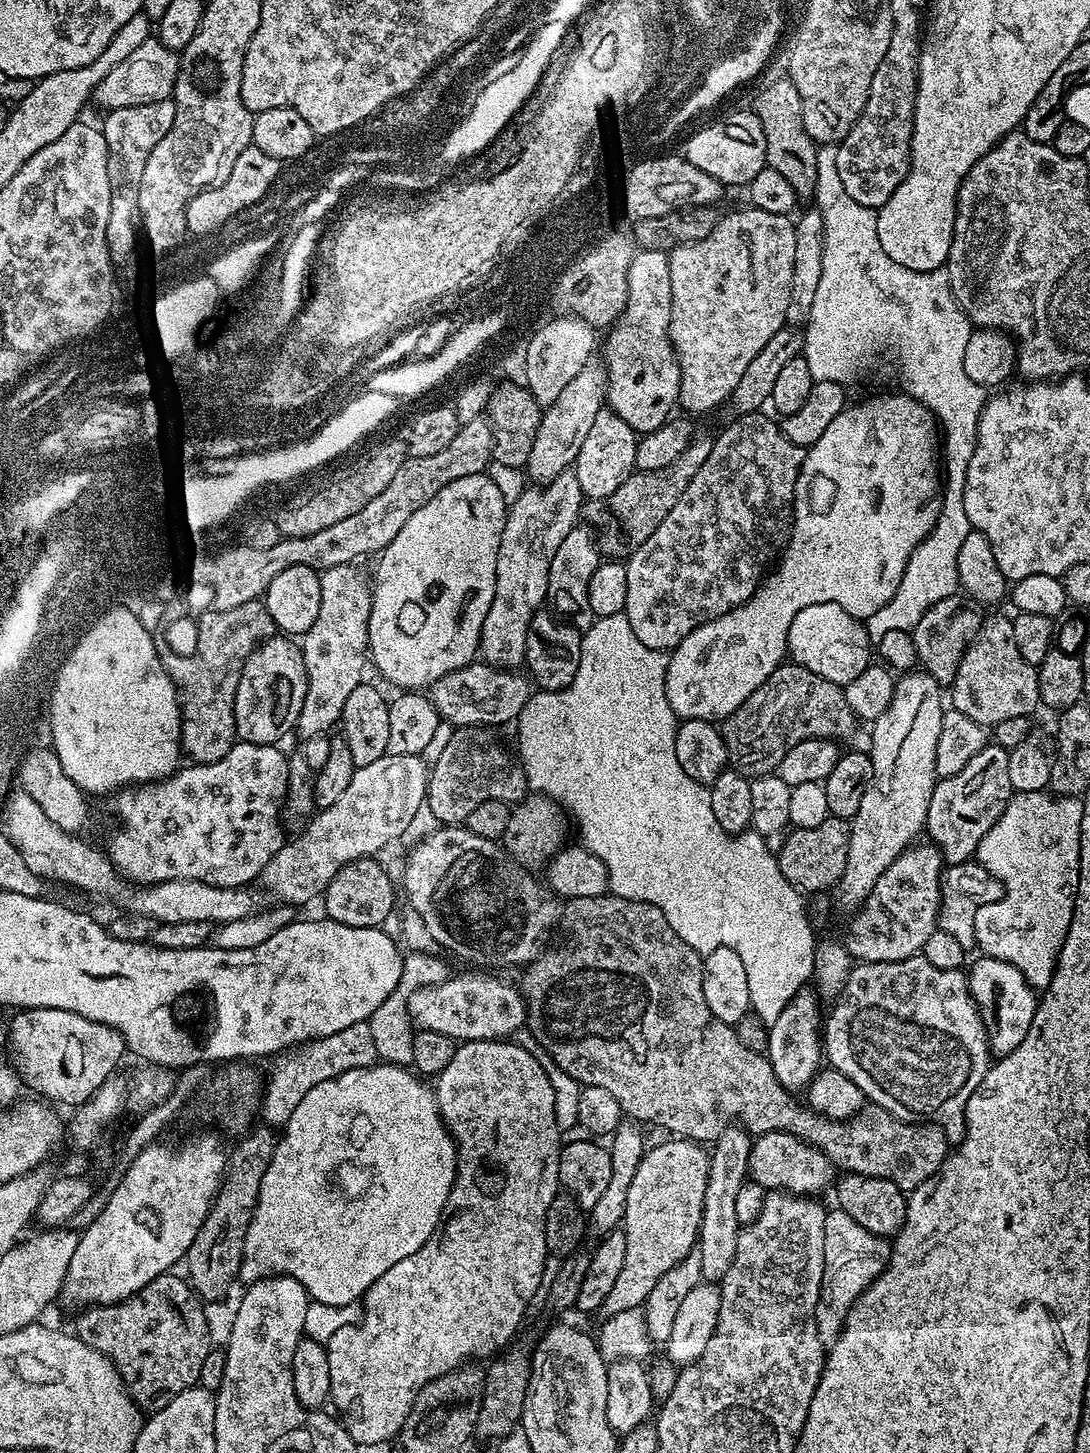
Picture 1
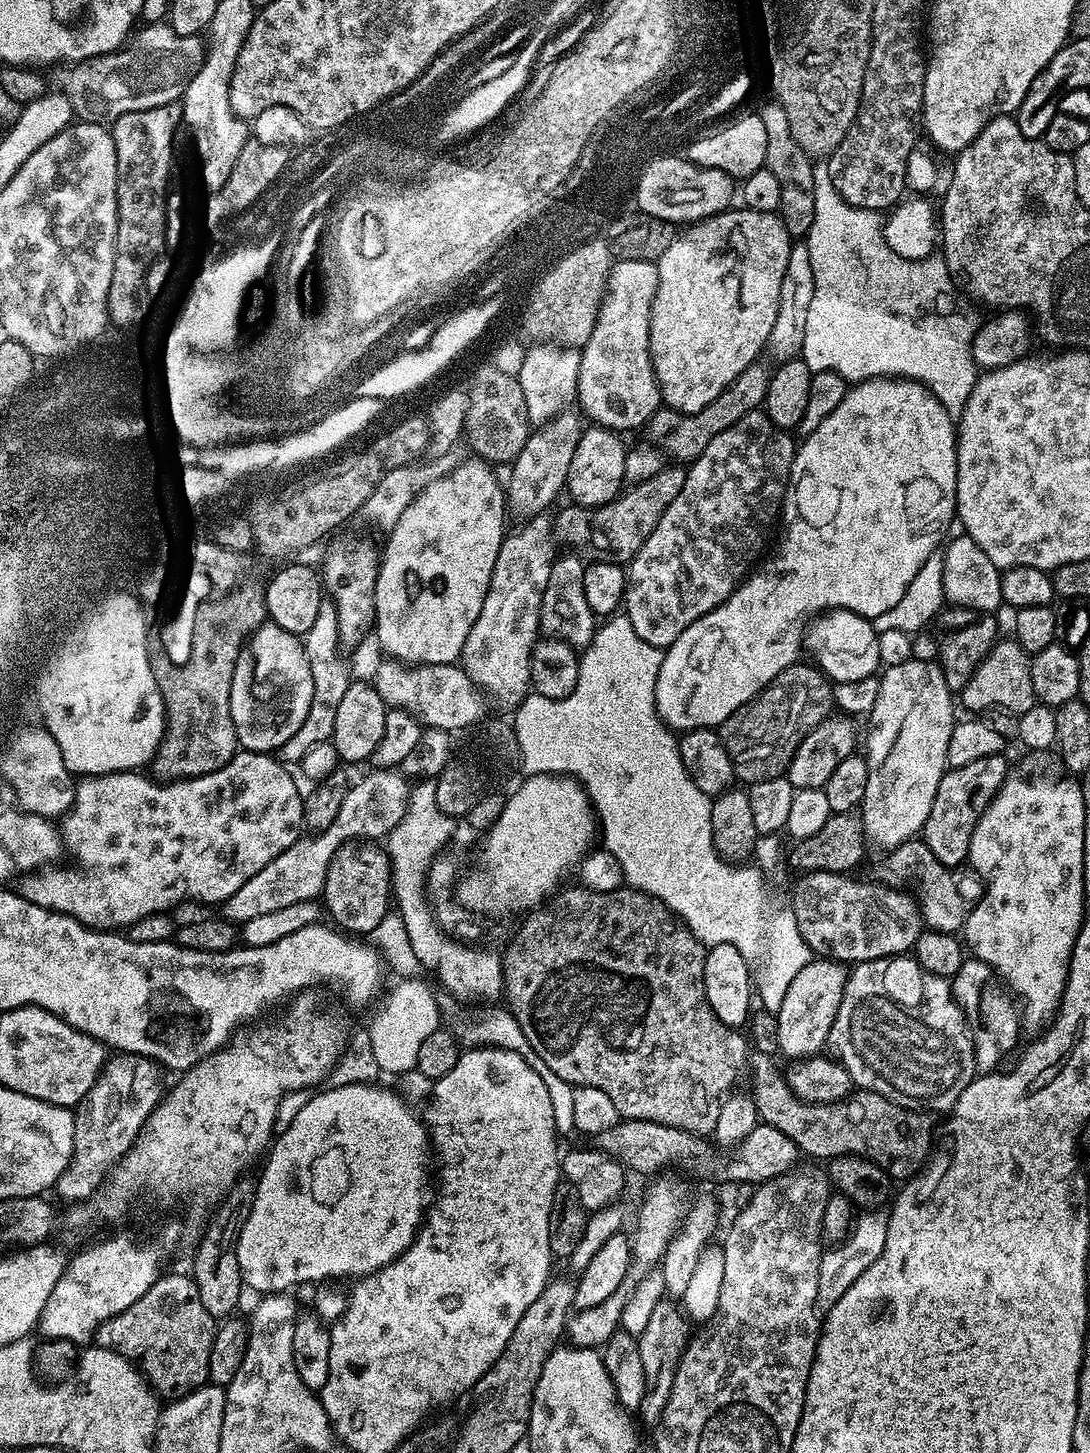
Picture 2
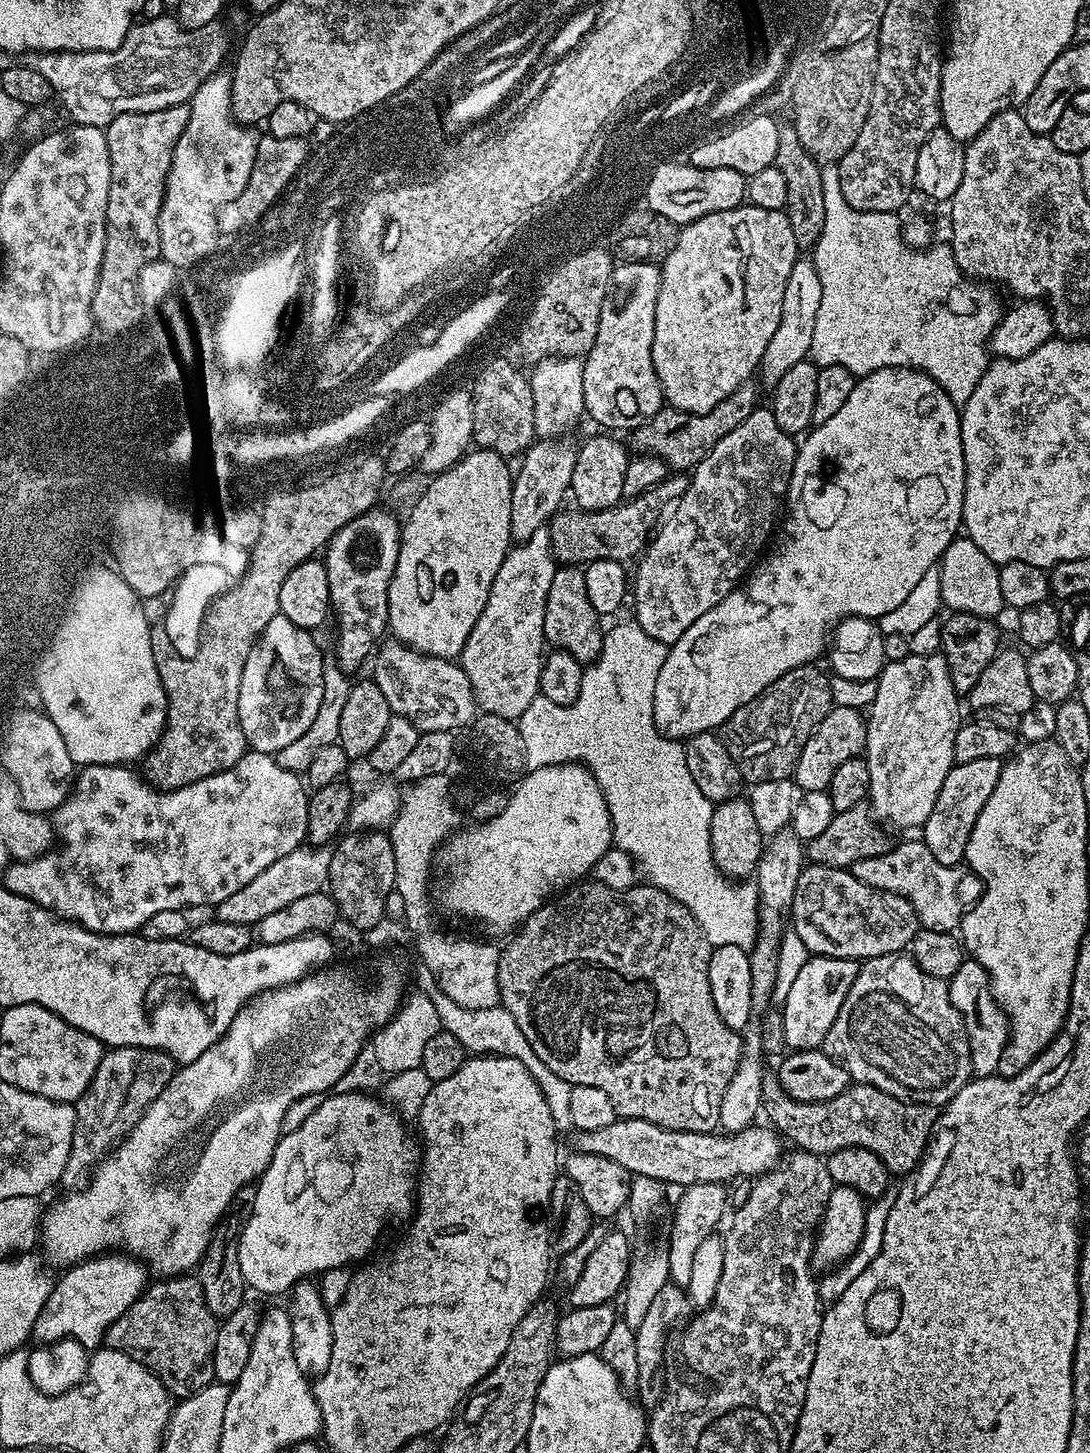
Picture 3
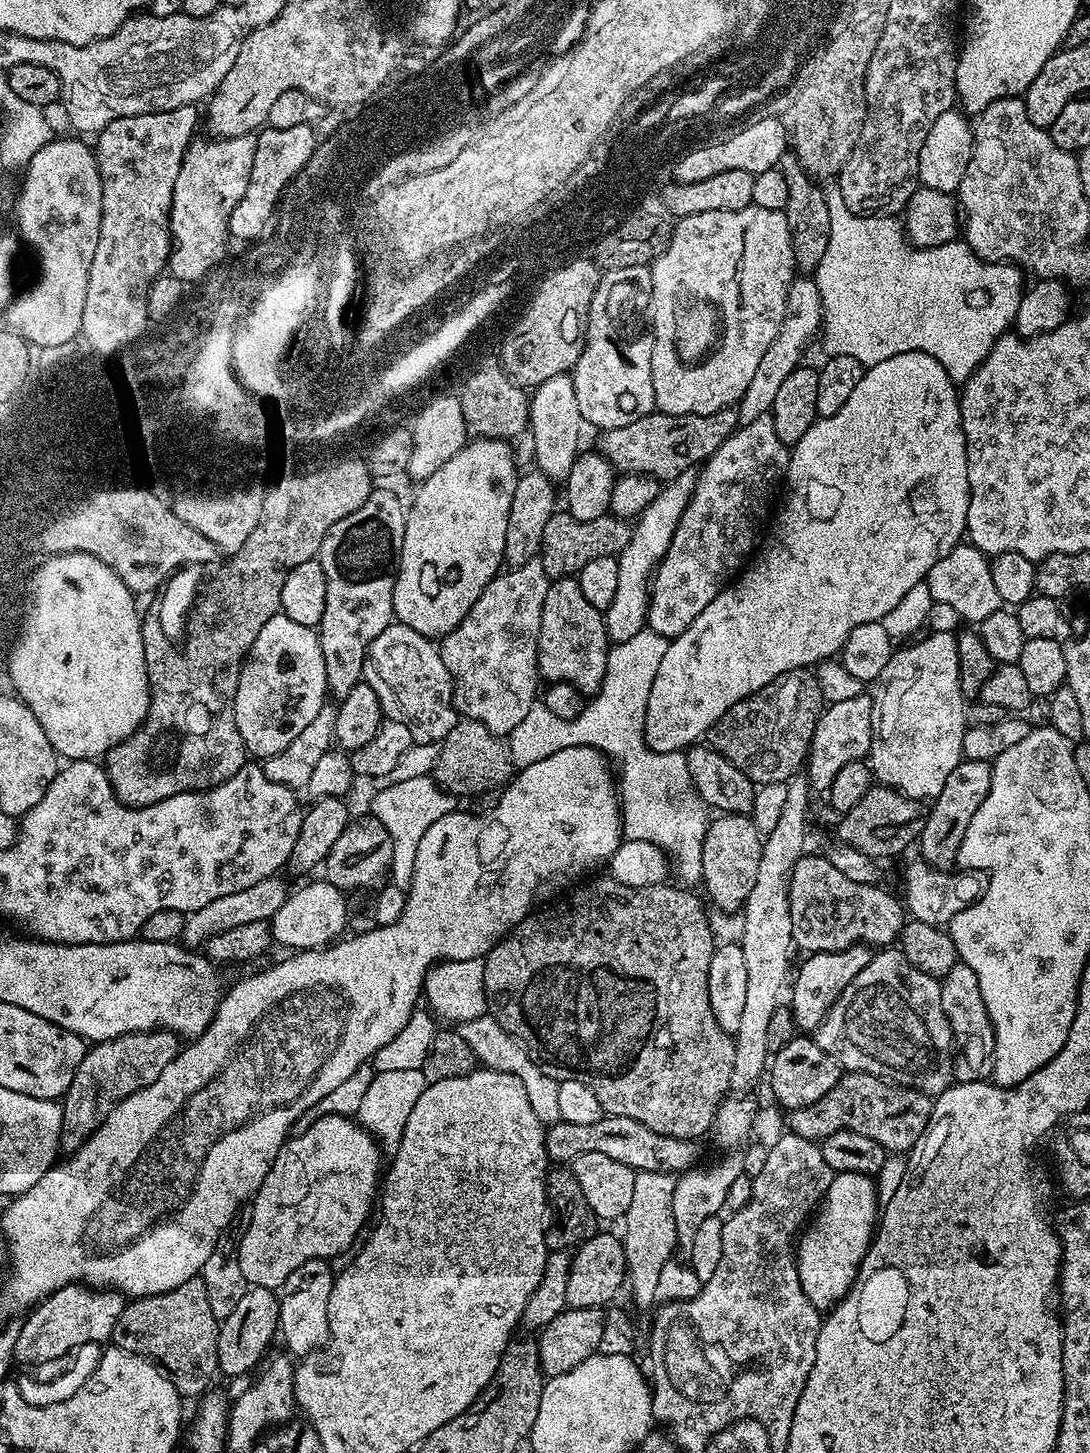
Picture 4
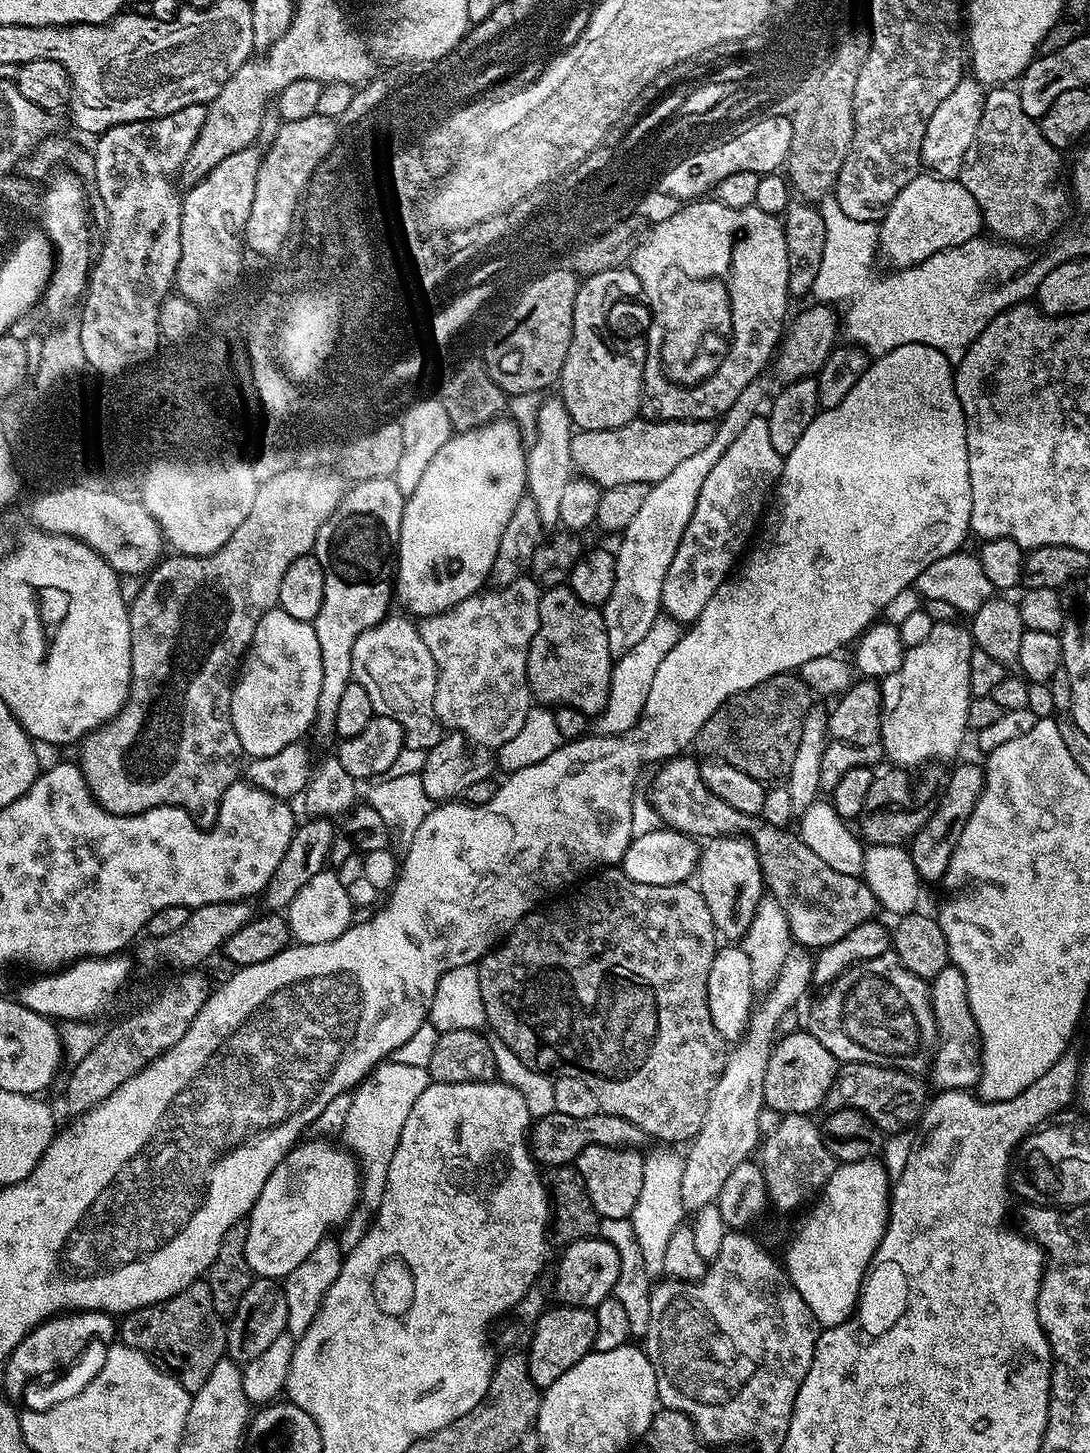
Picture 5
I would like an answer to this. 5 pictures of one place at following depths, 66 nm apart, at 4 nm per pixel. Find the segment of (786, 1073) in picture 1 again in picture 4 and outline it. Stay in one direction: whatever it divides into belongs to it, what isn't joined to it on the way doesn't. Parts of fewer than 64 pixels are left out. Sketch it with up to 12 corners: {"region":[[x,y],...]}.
{"region":[[873,949],[803,957],[790,984],[797,1029],[811,1033],[842,990],[870,966]]}

